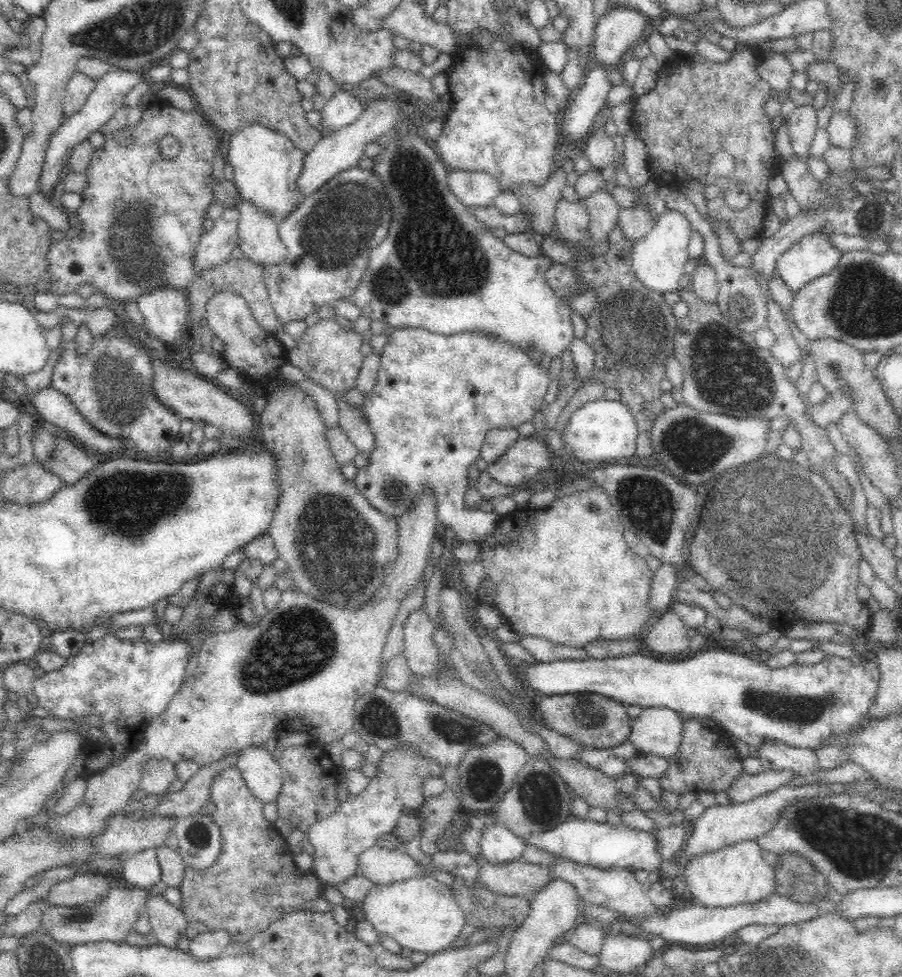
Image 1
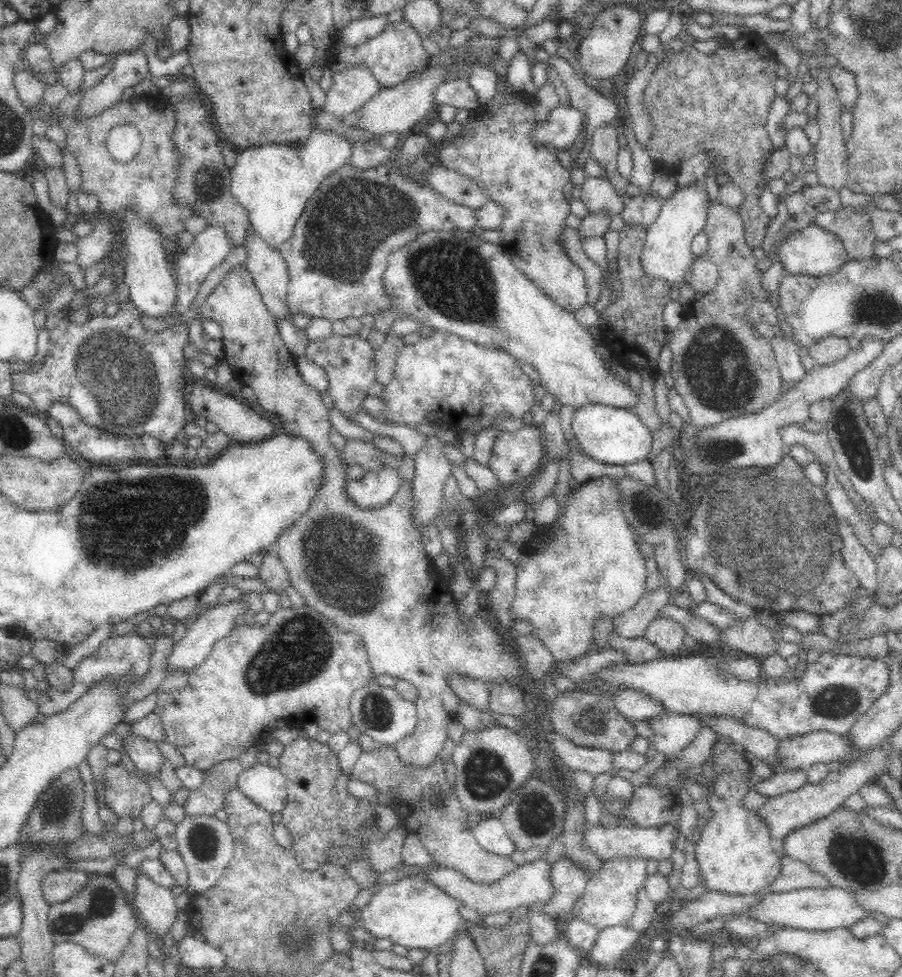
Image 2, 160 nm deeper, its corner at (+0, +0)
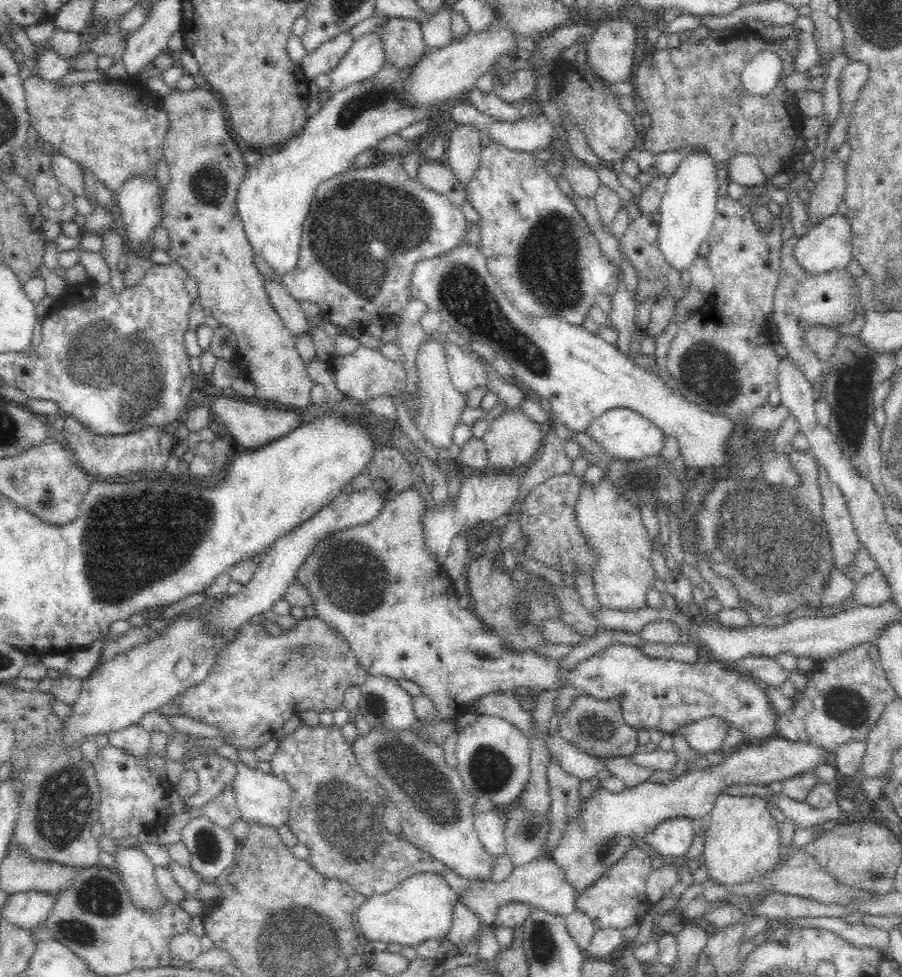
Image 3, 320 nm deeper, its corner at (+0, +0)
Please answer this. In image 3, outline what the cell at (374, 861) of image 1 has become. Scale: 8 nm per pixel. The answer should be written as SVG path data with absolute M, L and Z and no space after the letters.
M538 858L524 866L514 867L512 874L500 882L490 881L480 884L473 882L457 896L458 901L463 903L478 917L480 923L486 926L494 924L497 920L497 913L502 908L517 903L529 905L532 909L540 909L550 915L566 918L574 912L577 897L572 887L564 881L564 873L552 858Z

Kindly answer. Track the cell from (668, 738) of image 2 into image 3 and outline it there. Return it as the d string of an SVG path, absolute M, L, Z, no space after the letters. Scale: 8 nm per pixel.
M710 717L681 726L671 734L679 734L692 748L706 755L708 752L718 752L722 749L722 742L729 729L723 720Z

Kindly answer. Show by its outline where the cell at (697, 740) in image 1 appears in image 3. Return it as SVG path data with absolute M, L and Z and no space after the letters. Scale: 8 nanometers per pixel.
M720 793L718 801L712 807L708 816L710 824L706 827L705 841L703 843L703 863L708 871L708 880L726 887L740 886L749 882L756 882L767 873L772 873L780 863L780 854L784 847L780 843L780 825L768 811L769 805L762 797L757 796L731 796Z

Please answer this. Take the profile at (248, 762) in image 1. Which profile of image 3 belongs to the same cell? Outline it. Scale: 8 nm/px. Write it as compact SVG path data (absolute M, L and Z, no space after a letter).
M224 744L217 748L220 757L226 757L232 761L237 768L234 782L231 784L235 790L236 806L238 807L240 818L245 822L260 821L264 825L281 828L289 819L291 810L291 788L282 777L275 774L261 772L258 769L248 768L239 759L237 750L232 746Z

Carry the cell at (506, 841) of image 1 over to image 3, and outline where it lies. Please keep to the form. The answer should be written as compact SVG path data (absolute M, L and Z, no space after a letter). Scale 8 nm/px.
M498 809L474 814L474 826L484 849L493 857L505 852L505 821Z

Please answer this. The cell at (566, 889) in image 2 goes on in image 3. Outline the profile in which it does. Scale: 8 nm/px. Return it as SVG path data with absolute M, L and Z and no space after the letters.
M774 736L762 743L742 742L734 752L725 754L720 764L711 765L708 770L690 771L666 784L644 782L622 792L609 792L601 786L583 801L579 818L568 826L551 858L564 873L564 881L578 896L607 874L610 867L620 861L625 850L630 845L636 845L659 822L672 817L688 817L690 820L706 817L718 801L719 794L732 784L783 782L793 776L810 773L818 766L831 762L831 758L828 750L814 741L790 741Z

